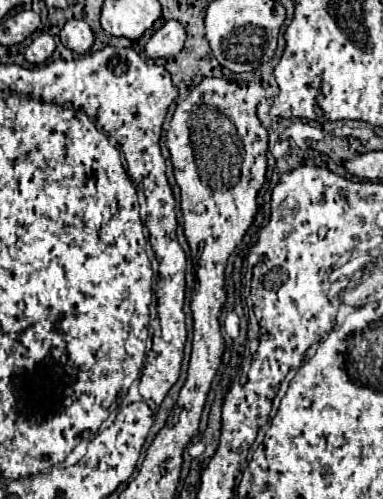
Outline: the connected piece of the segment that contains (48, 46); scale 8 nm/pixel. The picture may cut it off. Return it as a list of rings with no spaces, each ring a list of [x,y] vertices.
[[[41,33],[41,35],[37,35],[37,37],[33,39],[33,43],[27,47],[25,59],[27,59],[29,63],[39,65],[39,63],[45,63],[45,61],[53,55],[53,51],[55,51],[55,41],[53,41],[53,37],[51,37],[49,33]]]

